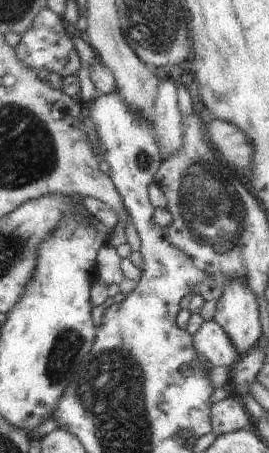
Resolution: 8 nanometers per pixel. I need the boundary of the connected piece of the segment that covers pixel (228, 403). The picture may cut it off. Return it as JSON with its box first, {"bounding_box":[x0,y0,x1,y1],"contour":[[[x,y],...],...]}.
{"bounding_box":[210,396,251,435],"contour":[[[229,396],[221,402],[212,404],[210,408],[210,426],[212,431],[219,435],[251,428],[249,419],[250,416],[245,412],[245,408],[235,398]]]}

